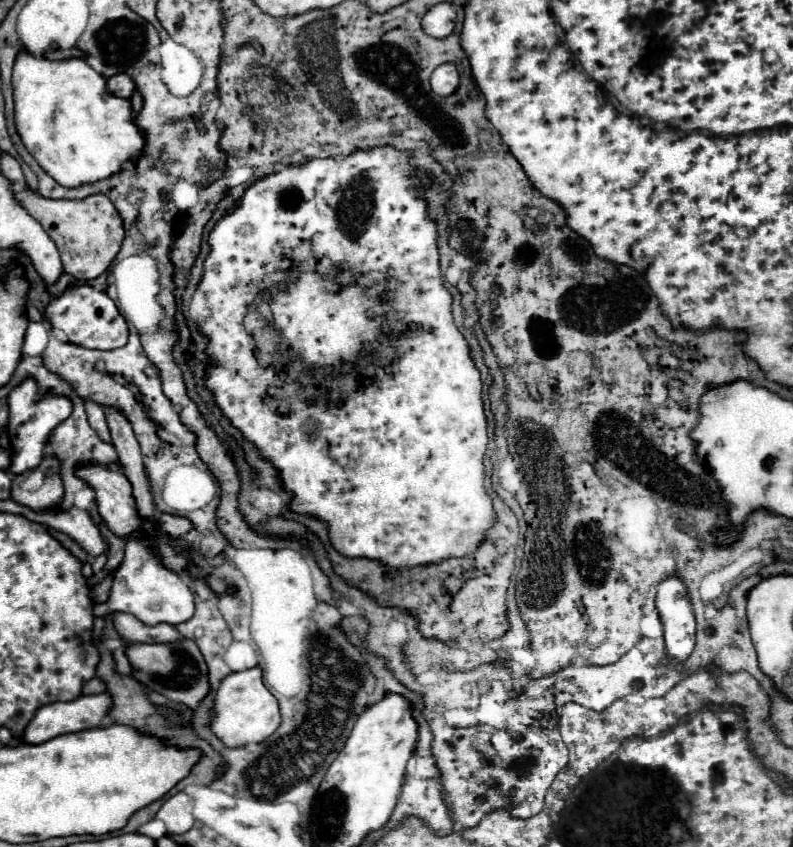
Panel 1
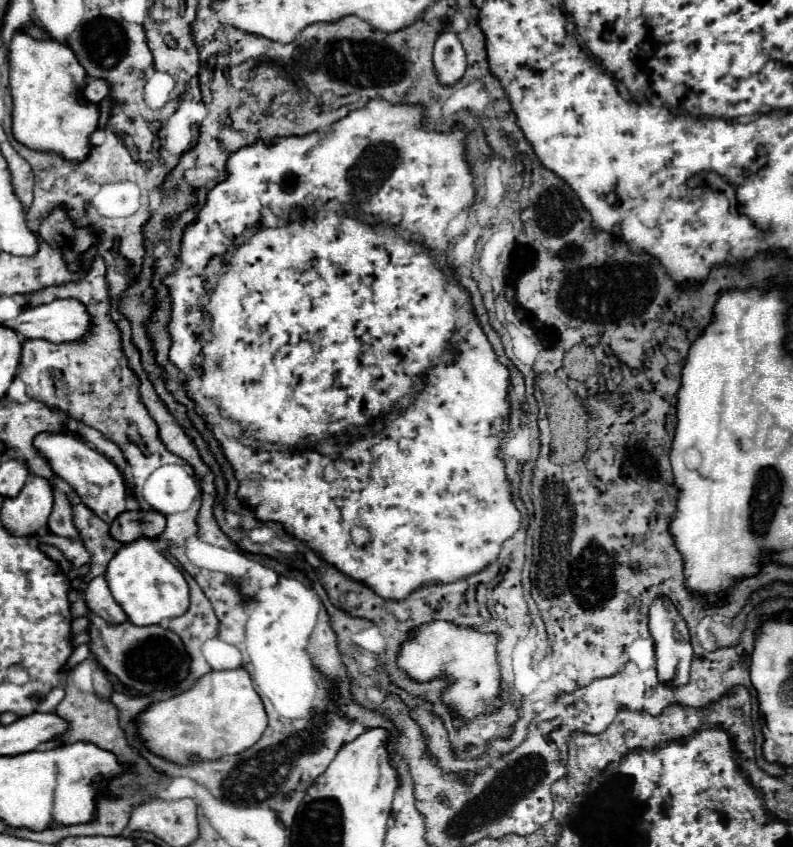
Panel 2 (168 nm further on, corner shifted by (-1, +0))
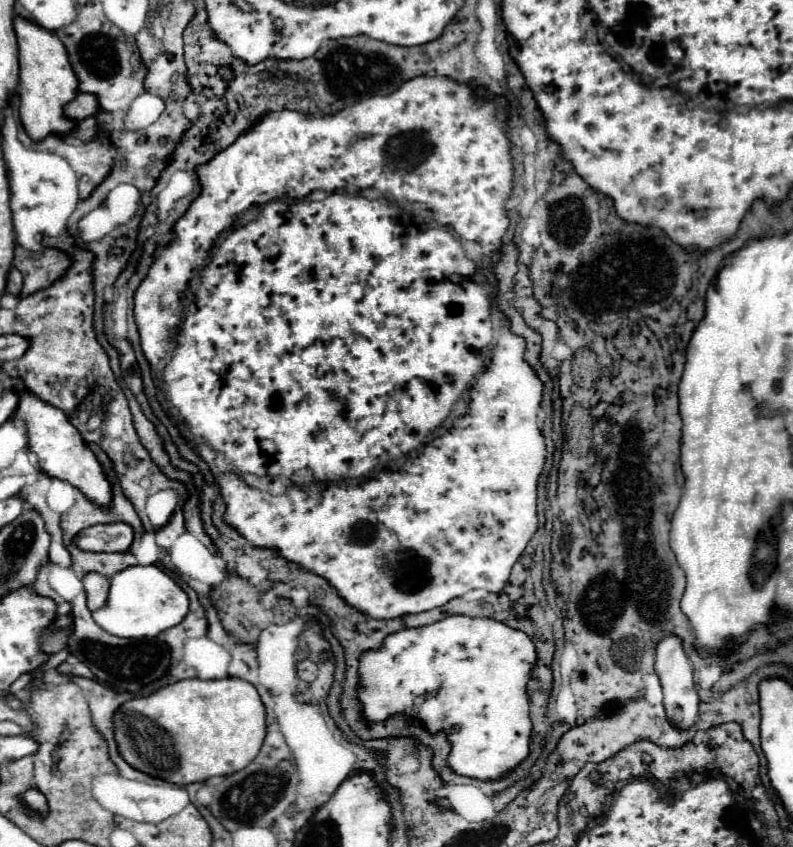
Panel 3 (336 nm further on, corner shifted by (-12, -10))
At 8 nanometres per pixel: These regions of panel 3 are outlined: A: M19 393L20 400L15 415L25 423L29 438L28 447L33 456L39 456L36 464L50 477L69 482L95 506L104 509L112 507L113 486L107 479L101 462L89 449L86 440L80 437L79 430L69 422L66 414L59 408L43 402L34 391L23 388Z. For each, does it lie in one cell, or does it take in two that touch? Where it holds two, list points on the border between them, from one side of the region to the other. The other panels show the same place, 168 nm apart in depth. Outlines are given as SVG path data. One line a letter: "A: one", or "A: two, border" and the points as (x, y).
A: one

